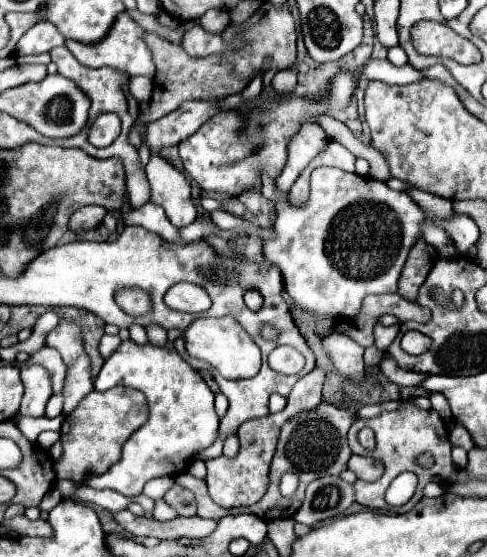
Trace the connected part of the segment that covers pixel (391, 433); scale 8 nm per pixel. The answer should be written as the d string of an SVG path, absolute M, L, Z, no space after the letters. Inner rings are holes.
M408 403L400 410L384 411L384 413L380 413L380 415L374 417L374 419L356 419L354 425L352 425L350 431L348 431L348 443L350 443L350 447L352 447L352 451L354 451L356 455L372 457L372 459L376 459L376 461L380 461L380 463L384 465L384 475L382 475L378 481L374 481L374 483L356 481L356 483L354 483L356 501L358 501L360 505L364 505L364 507L370 507L370 509L386 509L386 511L394 511L394 513L406 513L406 511L410 511L410 509L420 501L422 489L426 487L426 483L430 483L430 481L442 481L442 483L446 483L446 485L458 483L458 473L460 473L460 471L458 471L458 467L456 467L456 463L452 461L452 455L450 455L452 443L450 443L450 439L448 439L448 429L446 429L444 421L442 421L442 429L440 429L440 415L438 415L434 409L432 409L432 411L424 411L424 409L414 407ZM364 427L370 427L370 429L374 431L374 435L376 435L376 447L374 447L372 451L364 449L364 447L358 443L358 439L356 439L358 431L364 429ZM424 453L430 453L430 455L434 457L434 465L432 465L432 467L422 467L422 465L418 465L416 459L418 459L420 455L424 455ZM404 471L416 473L416 477L418 477L418 489L416 489L414 497L412 497L408 503L404 503L404 505L400 505L400 507L390 507L390 505L384 501L384 493L386 493L388 485L390 485L400 473L404 473Z

